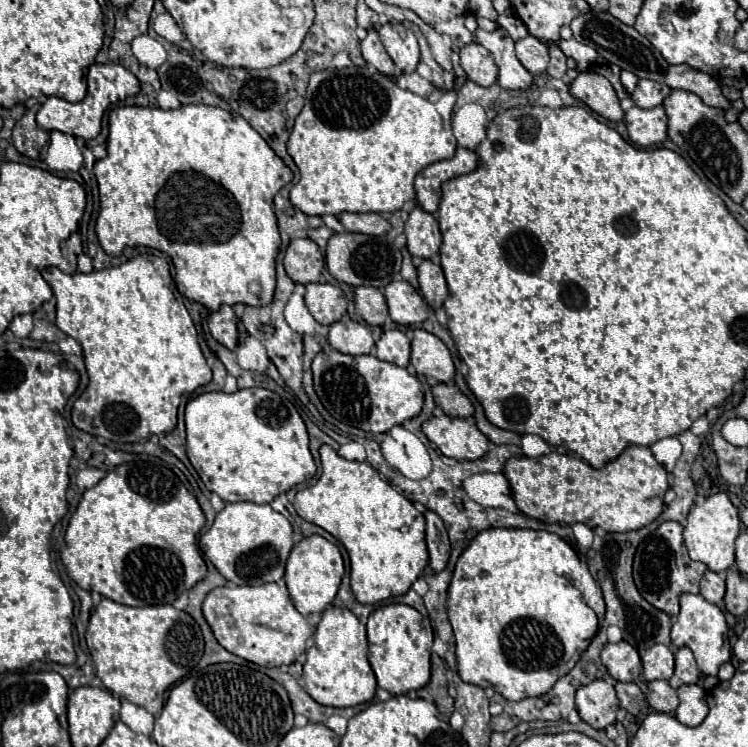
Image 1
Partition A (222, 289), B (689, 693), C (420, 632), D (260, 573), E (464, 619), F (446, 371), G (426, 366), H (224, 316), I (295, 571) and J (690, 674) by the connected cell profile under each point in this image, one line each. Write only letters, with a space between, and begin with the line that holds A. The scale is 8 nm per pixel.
A
B
C
D
E
F G
H
I
J

